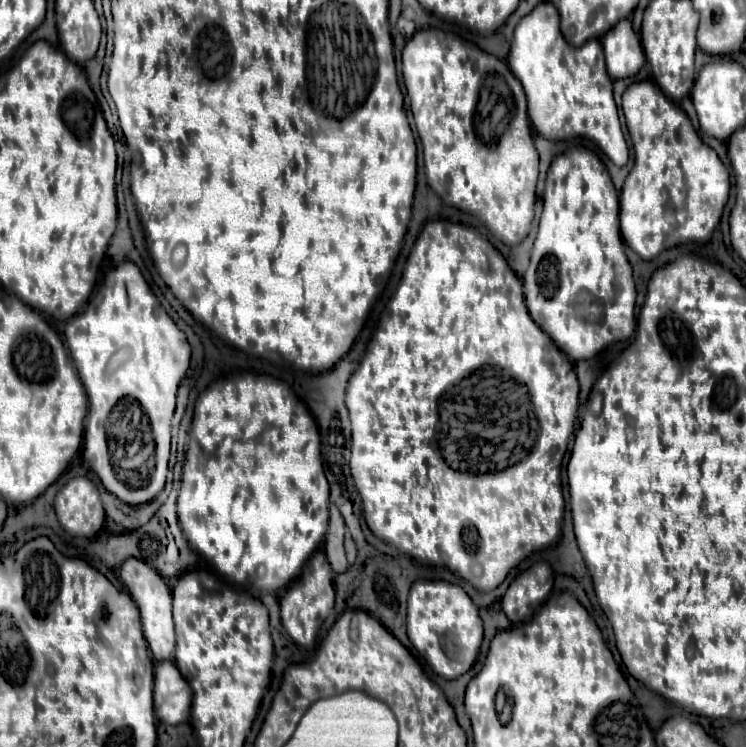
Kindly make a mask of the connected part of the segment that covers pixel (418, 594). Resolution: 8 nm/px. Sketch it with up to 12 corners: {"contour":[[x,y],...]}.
{"contour":[[412,583],[406,629],[446,679],[466,673],[482,619],[460,585]]}

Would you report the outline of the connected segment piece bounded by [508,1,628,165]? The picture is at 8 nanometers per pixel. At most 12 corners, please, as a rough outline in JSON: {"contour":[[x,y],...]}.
{"contour":[[542,1],[508,65],[542,137],[628,147],[598,39],[570,47]]}

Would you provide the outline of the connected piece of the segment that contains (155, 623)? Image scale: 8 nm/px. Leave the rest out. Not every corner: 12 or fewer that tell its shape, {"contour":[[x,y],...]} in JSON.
{"contour":[[126,559],[120,579],[140,609],[156,661],[174,661],[172,595],[144,561]]}

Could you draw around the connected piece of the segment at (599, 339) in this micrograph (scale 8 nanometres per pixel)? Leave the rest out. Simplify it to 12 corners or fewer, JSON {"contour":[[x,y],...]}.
{"contour":[[582,145],[548,169],[522,281],[574,361],[634,333],[618,191]]}

